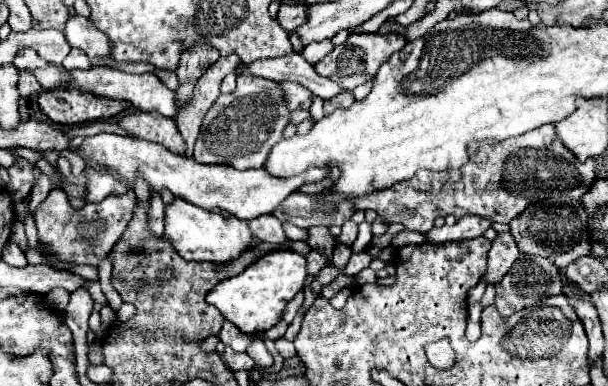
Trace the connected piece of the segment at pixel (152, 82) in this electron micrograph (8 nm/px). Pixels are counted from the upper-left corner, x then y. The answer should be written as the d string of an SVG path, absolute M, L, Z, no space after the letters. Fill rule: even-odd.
M91 67L89 71L71 71L73 81L69 85L65 85L67 89L81 89L81 91L89 91L101 97L111 97L111 99L123 99L129 101L135 109L139 111L157 111L163 117L175 117L179 103L175 97L175 91L167 89L155 75L145 73L145 75L129 75L129 73L121 73L119 69L113 67Z

